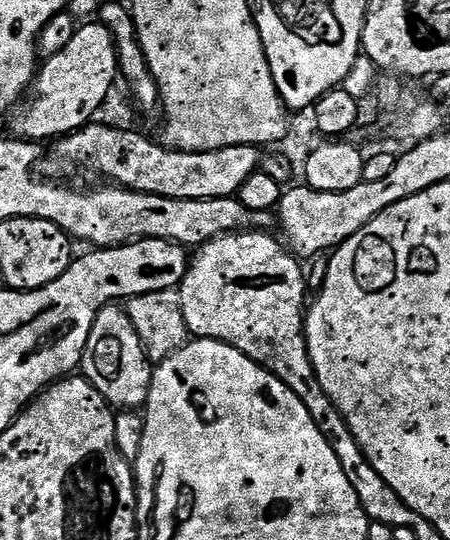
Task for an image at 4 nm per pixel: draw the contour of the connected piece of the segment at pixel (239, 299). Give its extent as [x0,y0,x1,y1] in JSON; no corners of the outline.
[178,230,396,522]

